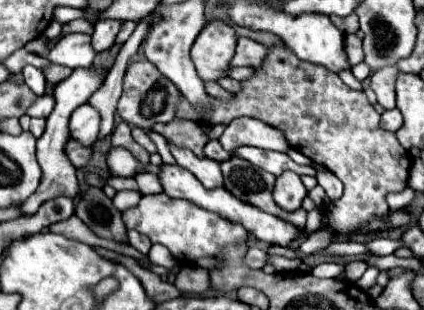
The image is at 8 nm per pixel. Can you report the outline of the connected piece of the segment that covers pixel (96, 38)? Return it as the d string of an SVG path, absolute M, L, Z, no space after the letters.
M100 19L96 23L96 31L92 33L92 47L100 53L100 51L108 51L114 45L116 33L120 31L124 21L120 19Z

